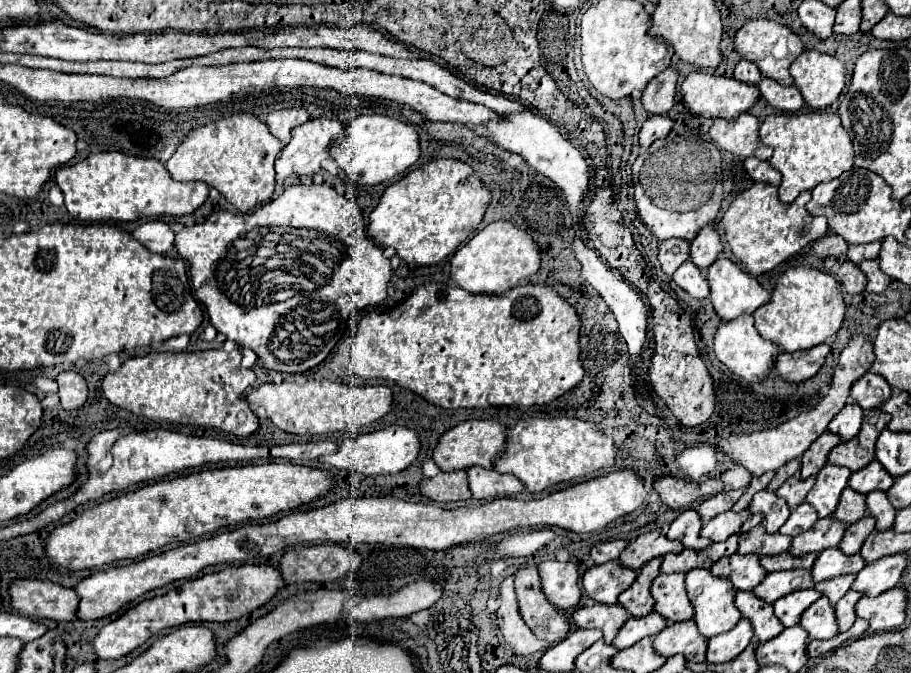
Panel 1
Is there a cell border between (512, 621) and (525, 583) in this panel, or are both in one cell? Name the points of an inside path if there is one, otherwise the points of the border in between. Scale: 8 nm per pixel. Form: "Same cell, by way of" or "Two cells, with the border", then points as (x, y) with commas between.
Two cells, with the border (515, 576), (515, 591), (522, 618), (538, 638), (547, 640), (551, 645)

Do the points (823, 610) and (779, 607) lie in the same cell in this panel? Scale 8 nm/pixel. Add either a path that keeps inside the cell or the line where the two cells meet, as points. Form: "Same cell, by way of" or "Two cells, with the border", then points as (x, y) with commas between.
Two cells, with the border (799, 625), (802, 614), (804, 614), (804, 612), (807, 611), (807, 609), (810, 608), (810, 606), (812, 606), (814, 602), (817, 602), (823, 595)

